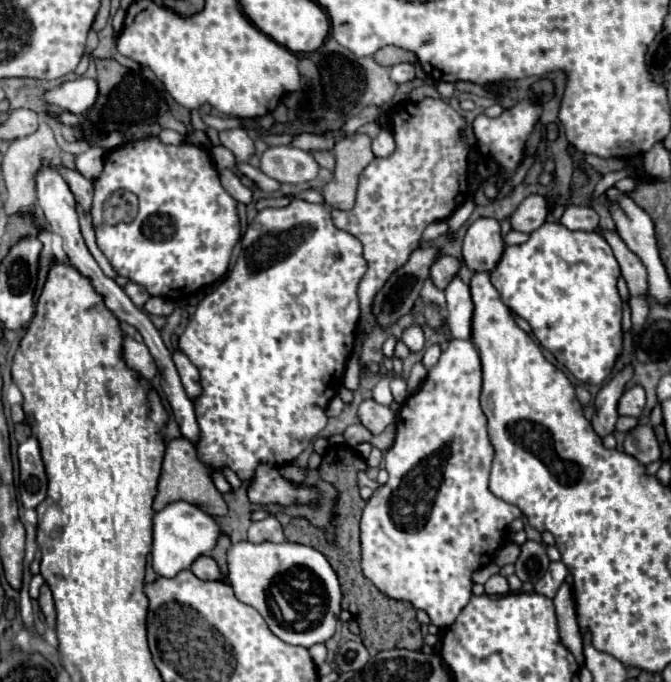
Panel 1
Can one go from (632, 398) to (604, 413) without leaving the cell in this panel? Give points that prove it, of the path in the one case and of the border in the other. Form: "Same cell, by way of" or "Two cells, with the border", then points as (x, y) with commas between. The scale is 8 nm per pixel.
Two cells, with the border (620, 416), (617, 411), (617, 405), (619, 399), (621, 398), (621, 395), (623, 395), (624, 390), (626, 389)

